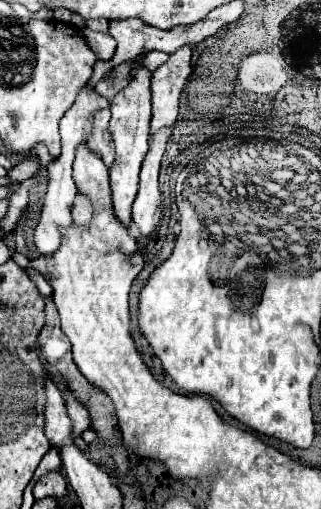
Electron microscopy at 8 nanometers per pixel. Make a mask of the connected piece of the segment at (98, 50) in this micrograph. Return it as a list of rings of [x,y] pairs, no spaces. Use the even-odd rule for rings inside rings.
[[[89,28],[83,30],[83,36],[99,60],[111,60],[113,58],[115,48],[117,48],[117,42],[113,36],[103,34],[103,32],[93,32]]]

